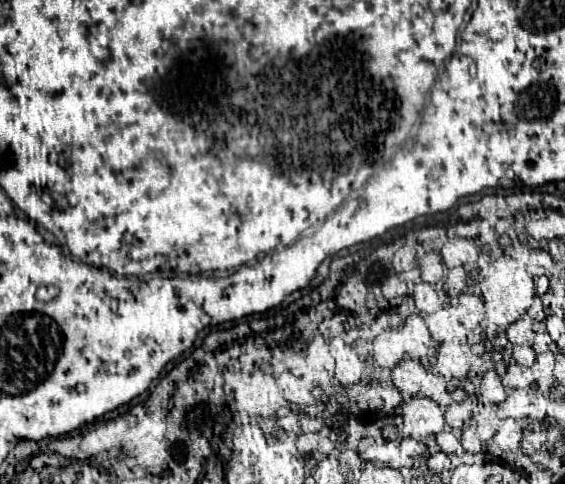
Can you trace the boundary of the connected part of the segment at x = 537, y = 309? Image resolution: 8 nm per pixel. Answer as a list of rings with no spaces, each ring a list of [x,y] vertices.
[[[535,296],[535,300],[533,300],[533,304],[531,304],[531,308],[529,308],[529,312],[527,312],[527,314],[523,314],[523,316],[521,316],[521,318],[527,316],[527,322],[529,322],[529,318],[531,317],[539,321],[545,320],[546,315],[543,310],[543,303],[540,296]]]

